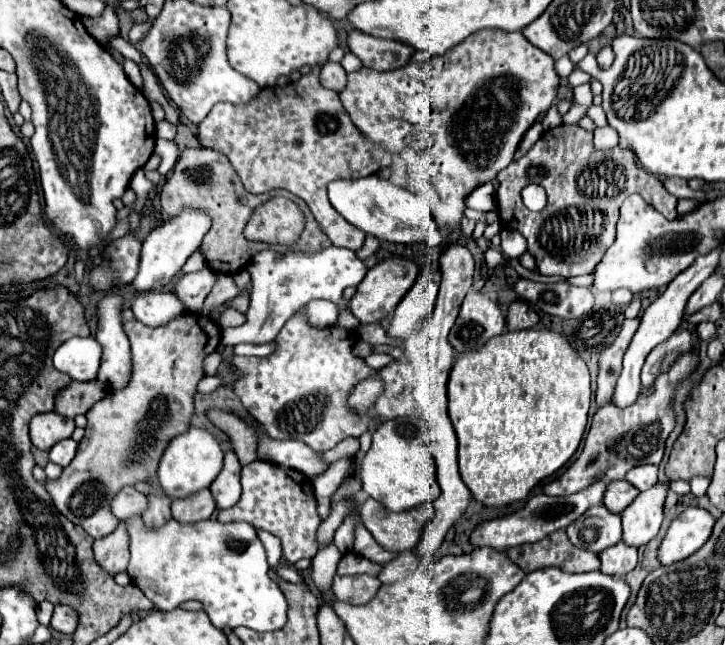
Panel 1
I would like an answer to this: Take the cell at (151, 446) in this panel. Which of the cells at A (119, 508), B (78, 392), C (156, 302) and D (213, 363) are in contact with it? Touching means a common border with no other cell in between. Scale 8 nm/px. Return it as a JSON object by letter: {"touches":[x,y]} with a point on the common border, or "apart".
{"A":{"touches":[112,499]},"B":{"touches":[97,402]},"C":{"touches":[160,325]},"D":{"touches":[204,359]}}

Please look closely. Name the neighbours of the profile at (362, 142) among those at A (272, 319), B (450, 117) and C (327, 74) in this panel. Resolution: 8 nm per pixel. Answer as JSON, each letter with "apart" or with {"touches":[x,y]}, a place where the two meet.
{"A":{"touches":[343,247]},"B":{"touches":[360,130]},"C":{"touches":[322,84]}}

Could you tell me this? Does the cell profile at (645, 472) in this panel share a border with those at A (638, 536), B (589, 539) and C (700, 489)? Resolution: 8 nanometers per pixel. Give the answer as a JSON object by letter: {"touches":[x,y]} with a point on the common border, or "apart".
{"A":{"touches":[649,488]},"B":"apart","C":"apart"}

